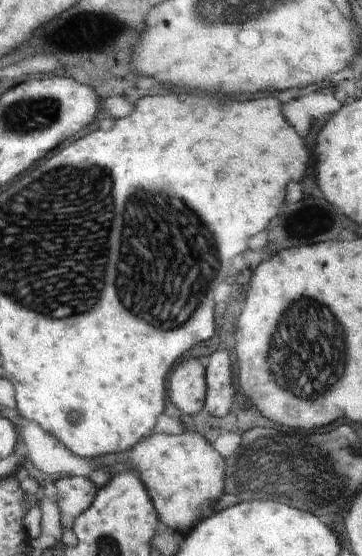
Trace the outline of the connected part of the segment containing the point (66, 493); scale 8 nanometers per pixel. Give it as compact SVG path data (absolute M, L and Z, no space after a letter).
M70 476L56 480L61 527L72 529L74 517L78 517L94 501L98 489L82 476Z

